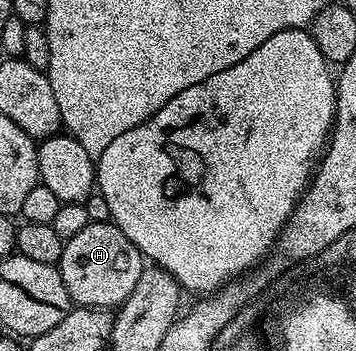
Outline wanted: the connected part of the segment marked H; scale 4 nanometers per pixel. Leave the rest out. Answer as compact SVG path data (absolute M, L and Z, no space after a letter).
M89 222L75 237L65 240L59 270L76 306L116 309L131 297L131 289L135 289L143 270L143 256L113 222Z

